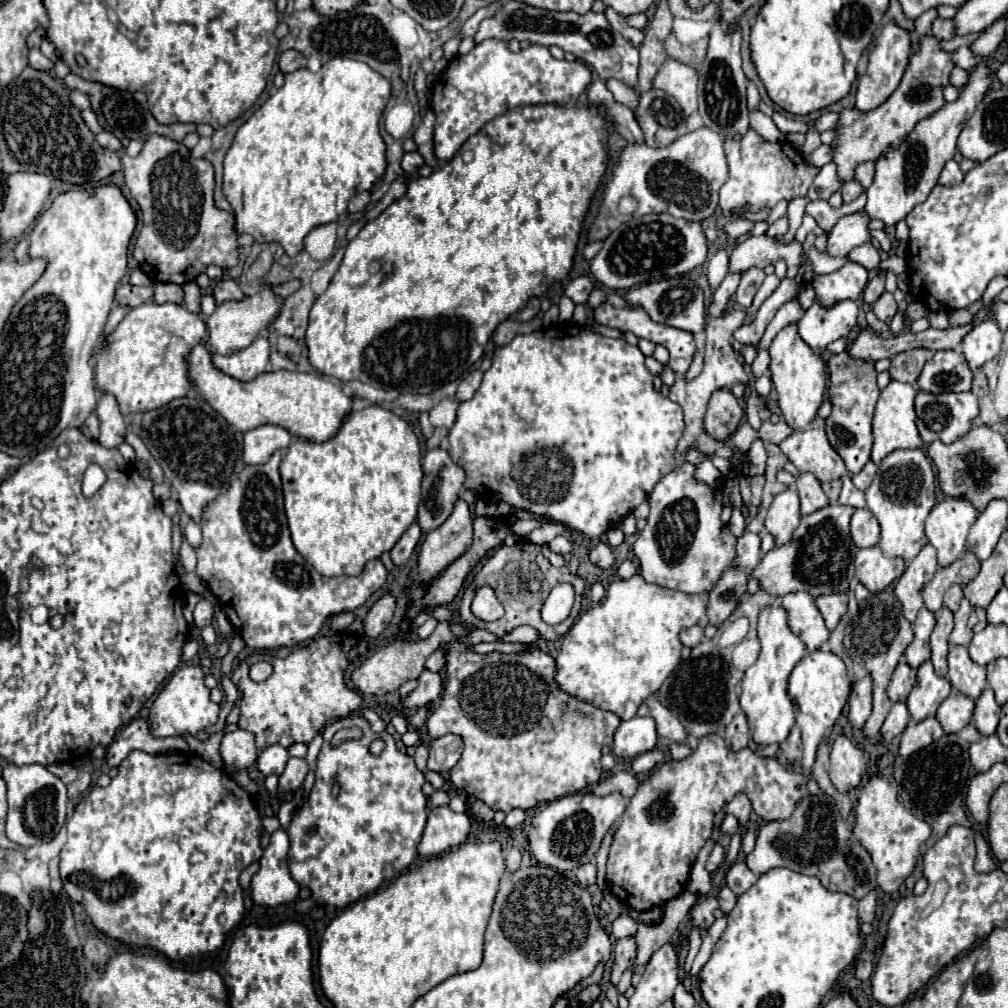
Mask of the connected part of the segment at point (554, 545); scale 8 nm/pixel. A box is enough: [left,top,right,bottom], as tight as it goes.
[549,537,571,555]

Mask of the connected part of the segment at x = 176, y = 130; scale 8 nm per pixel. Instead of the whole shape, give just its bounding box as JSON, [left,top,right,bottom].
[63,73,197,141]

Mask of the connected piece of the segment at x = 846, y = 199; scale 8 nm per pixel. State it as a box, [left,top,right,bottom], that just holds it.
[841,181,863,203]

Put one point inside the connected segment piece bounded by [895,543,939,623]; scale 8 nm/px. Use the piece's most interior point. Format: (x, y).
(921, 570)

